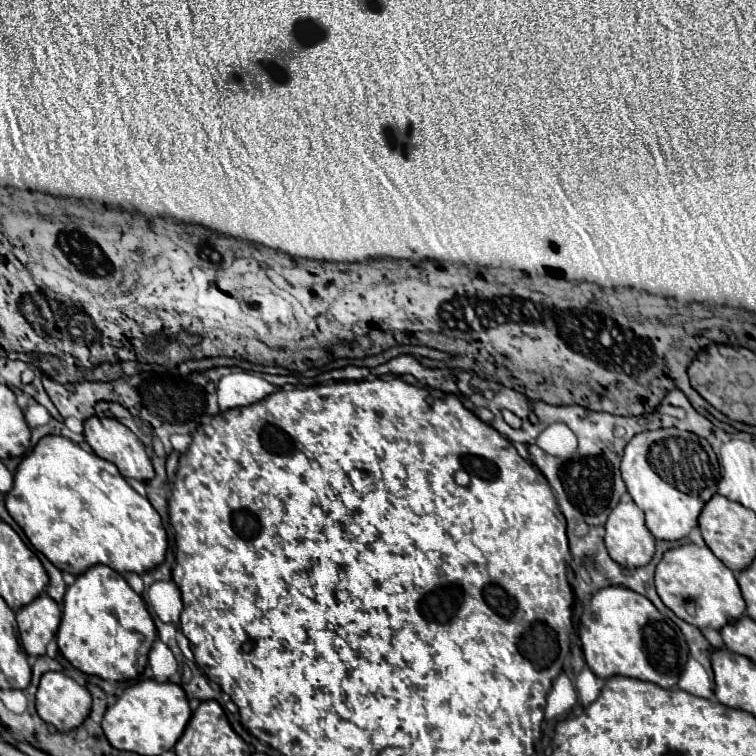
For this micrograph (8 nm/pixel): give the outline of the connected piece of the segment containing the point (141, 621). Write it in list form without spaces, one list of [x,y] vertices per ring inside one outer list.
[[[92,566],[68,586],[56,642],[76,670],[102,680],[134,680],[144,672],[154,640],[156,626],[142,596],[112,568]]]

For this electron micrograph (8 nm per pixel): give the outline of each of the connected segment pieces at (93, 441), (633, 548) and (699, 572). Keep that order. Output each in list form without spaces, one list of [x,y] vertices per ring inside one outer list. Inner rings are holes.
[[[98,416],[88,418],[84,422],[84,438],[90,444],[90,448],[94,450],[94,454],[116,464],[118,472],[124,478],[134,478],[134,480],[140,480],[140,482],[154,478],[154,468],[152,468],[152,462],[146,454],[144,444],[124,424],[120,424],[116,418],[98,418]]]
[[[620,502],[610,512],[604,542],[610,558],[628,570],[646,566],[656,552],[656,540],[644,526],[644,512],[634,502]]]
[[[684,544],[668,550],[656,566],[656,590],[662,602],[684,622],[696,628],[720,630],[746,612],[740,586],[730,568],[726,568],[706,546]]]

